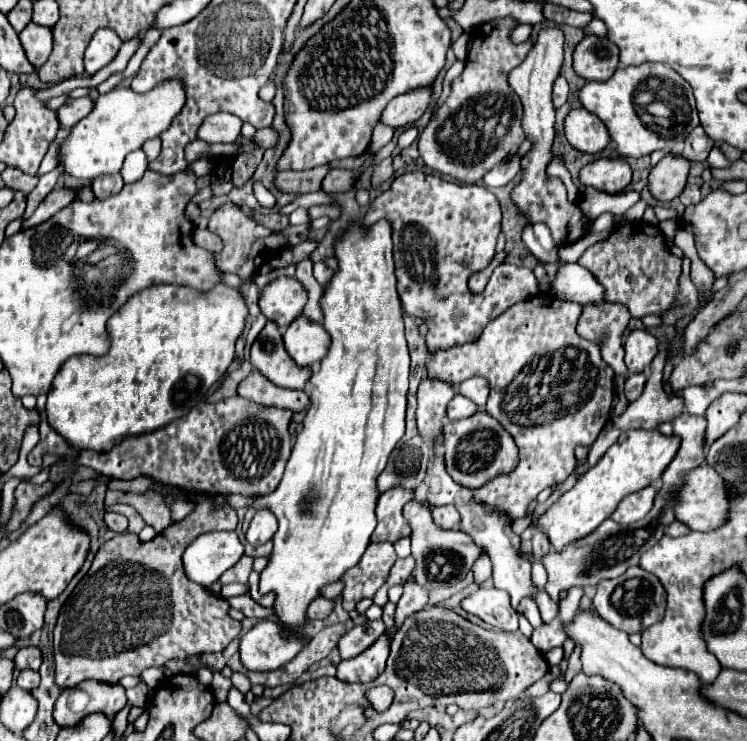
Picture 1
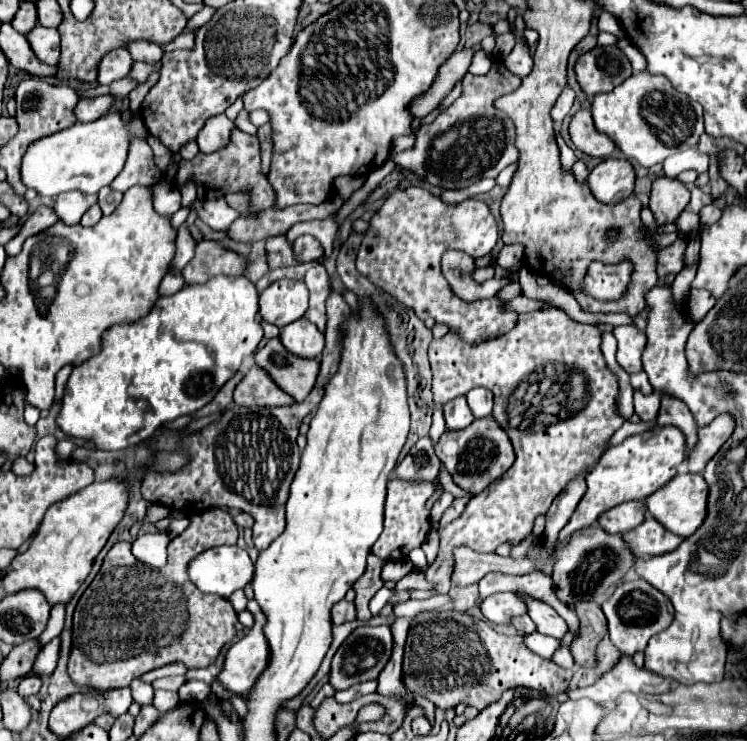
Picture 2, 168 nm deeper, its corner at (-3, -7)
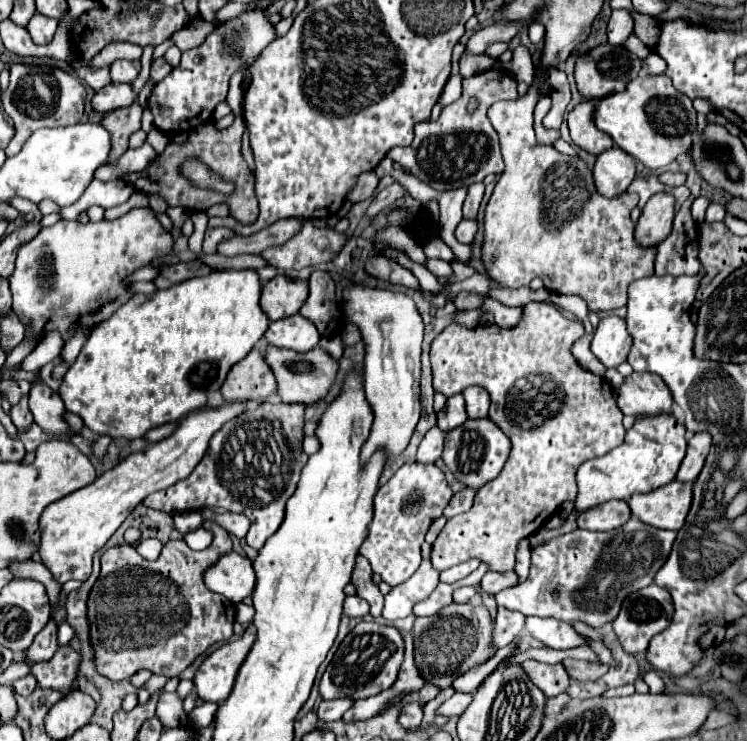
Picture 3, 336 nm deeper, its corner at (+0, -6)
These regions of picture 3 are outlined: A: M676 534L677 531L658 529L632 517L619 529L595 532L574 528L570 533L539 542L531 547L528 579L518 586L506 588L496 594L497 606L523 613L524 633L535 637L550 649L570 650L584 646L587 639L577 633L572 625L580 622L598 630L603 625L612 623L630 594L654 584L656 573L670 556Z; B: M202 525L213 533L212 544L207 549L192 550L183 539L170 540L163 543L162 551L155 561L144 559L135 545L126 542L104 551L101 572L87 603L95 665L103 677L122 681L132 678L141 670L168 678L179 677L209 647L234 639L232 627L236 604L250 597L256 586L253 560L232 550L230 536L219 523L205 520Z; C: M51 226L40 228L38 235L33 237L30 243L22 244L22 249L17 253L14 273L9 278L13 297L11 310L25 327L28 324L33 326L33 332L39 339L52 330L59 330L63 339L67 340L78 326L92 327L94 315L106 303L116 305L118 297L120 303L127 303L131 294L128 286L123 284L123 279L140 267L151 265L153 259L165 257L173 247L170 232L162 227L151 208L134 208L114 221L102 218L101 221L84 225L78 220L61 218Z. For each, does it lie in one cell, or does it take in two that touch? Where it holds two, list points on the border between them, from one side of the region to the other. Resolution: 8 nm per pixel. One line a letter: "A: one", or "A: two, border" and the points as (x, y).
A: two, border (525, 616), (553, 617), (571, 625)
B: two, border (232, 551), (225, 553), (204, 573), (203, 581), (211, 590), (226, 596), (235, 604)
C: one

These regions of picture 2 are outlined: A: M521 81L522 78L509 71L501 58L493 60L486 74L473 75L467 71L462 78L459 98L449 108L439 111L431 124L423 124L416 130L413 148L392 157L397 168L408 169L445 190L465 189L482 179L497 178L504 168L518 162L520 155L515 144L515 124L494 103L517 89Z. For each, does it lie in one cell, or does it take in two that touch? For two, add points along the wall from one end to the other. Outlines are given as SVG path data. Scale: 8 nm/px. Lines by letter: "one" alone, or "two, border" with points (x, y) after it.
A: one

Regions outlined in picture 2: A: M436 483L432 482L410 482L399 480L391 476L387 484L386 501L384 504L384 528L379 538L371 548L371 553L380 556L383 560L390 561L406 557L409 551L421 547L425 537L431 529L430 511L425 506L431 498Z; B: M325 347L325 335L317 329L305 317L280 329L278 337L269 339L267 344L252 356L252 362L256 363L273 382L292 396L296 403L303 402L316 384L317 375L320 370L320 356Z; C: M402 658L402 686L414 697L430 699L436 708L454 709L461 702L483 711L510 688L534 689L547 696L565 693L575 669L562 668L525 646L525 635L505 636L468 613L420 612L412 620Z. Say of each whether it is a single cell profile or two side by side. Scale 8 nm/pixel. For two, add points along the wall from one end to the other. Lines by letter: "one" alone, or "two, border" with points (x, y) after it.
A: one
B: two, border (278, 337), (278, 340), (291, 353), (299, 357), (319, 359)
C: one

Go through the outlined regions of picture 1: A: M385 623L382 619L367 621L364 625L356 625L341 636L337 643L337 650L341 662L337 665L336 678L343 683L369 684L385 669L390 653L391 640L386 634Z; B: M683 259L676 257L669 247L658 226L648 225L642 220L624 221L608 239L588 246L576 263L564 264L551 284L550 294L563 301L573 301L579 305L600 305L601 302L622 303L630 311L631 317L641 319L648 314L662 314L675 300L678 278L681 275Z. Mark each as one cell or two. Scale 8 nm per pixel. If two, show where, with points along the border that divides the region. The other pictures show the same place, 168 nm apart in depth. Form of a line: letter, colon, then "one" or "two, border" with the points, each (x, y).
A: two, border (384, 631), (359, 654), (341, 661)
B: two, border (577, 263), (583, 266), (604, 288), (605, 301)

